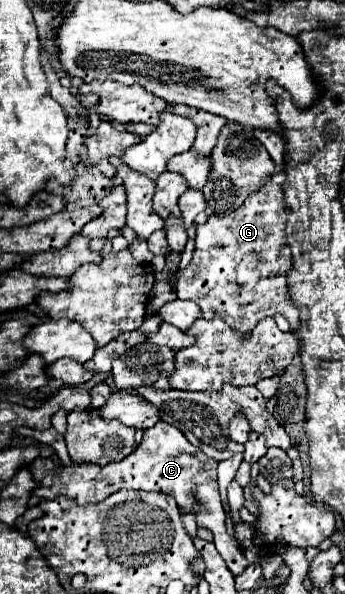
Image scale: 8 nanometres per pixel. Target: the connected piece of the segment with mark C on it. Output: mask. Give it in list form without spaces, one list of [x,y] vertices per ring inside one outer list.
[[[158,421],[152,429],[144,431],[140,445],[124,461],[100,467],[100,465],[56,465],[50,457],[36,457],[28,469],[32,473],[32,479],[36,481],[36,489],[32,493],[46,499],[66,495],[66,497],[76,497],[80,505],[88,505],[88,503],[100,503],[108,495],[120,489],[160,491],[160,493],[174,495],[178,509],[182,513],[194,513],[198,519],[198,525],[210,527],[210,531],[214,533],[216,549],[220,551],[228,569],[234,575],[238,575],[246,569],[248,563],[242,555],[238,541],[230,537],[224,527],[226,515],[218,497],[216,465],[218,463],[210,459],[204,451],[194,447],[180,429],[176,429],[170,423]]]

